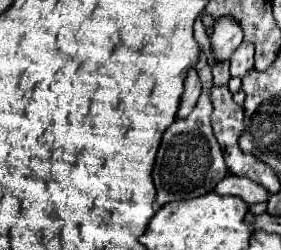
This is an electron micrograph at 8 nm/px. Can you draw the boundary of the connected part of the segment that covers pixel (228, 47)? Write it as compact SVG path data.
M229 17L215 21L211 45L213 45L213 55L215 55L217 63L229 61L241 43L243 43L243 31L237 25L237 21L233 21Z

